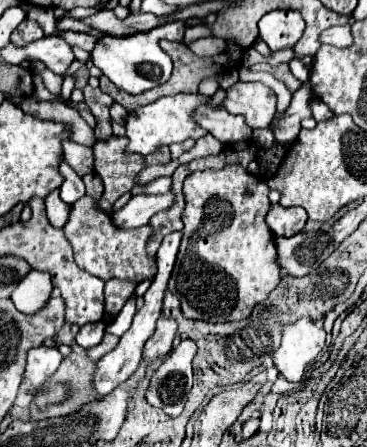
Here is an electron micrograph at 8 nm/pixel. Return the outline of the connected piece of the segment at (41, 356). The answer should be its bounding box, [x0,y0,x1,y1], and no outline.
[26,342,62,392]

